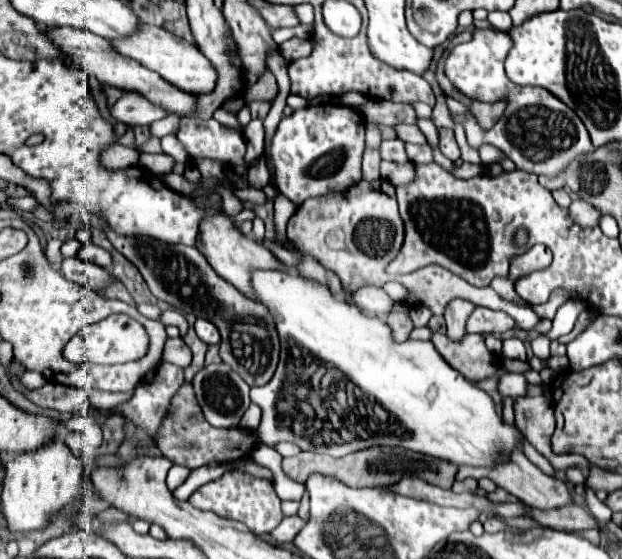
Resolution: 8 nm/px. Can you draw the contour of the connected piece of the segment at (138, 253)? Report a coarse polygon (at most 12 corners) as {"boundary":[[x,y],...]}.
{"boundary":[[101,229],[157,299],[217,325],[249,387],[279,361],[275,319],[195,247]]}

